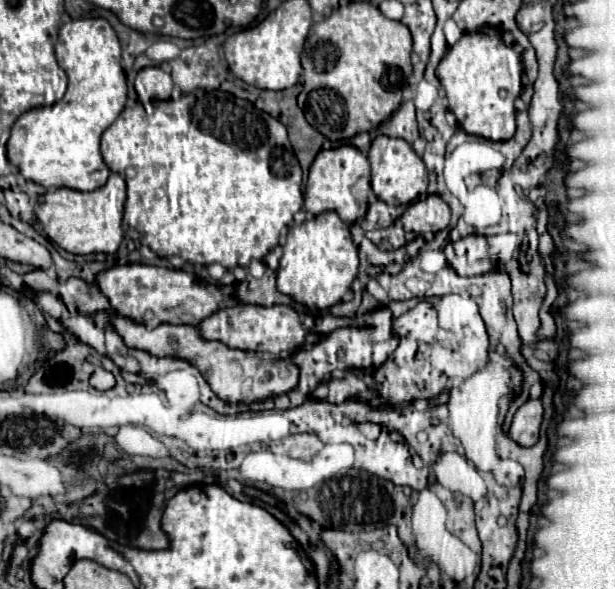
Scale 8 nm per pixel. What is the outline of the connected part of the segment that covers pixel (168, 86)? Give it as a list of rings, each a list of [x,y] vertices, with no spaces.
[[[149,66],[137,72],[135,90],[143,104],[153,100],[169,100],[173,90],[173,80],[159,66]]]

